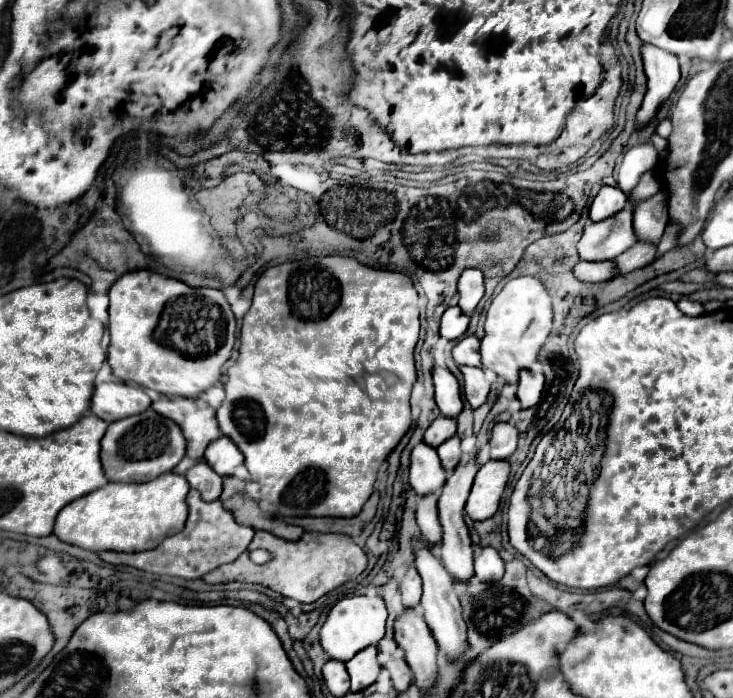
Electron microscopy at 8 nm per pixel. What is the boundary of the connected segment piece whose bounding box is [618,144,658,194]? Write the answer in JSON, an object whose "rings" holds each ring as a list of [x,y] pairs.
{"rings":[[[652,144],[636,145],[624,154],[618,176],[618,186],[624,194],[630,194],[636,188],[640,176],[648,172],[648,158],[658,158],[657,150]]]}

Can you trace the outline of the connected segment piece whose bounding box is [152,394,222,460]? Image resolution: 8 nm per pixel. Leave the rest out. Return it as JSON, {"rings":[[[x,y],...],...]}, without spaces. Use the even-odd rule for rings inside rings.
{"rings":[[[162,394],[152,402],[152,408],[180,424],[186,438],[188,458],[202,460],[204,448],[208,448],[212,440],[218,440],[222,436],[216,422],[216,410],[200,398],[178,398]]]}

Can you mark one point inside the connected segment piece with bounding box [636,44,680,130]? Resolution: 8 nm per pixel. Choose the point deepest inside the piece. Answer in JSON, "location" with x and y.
{"location":[662,69]}

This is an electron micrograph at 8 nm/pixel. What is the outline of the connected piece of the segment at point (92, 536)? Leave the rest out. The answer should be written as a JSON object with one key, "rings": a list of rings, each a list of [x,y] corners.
{"rings":[[[174,472],[158,476],[144,484],[116,484],[108,482],[104,488],[82,496],[60,510],[54,524],[54,536],[66,544],[90,552],[142,552],[156,548],[166,536],[180,532],[186,524],[188,504],[186,494],[190,486],[184,476]]]}

